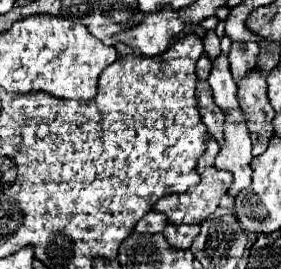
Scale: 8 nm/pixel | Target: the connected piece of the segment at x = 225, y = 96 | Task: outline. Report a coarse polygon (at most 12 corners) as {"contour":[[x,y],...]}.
{"contour":[[220,55],[208,83],[214,103],[224,111],[238,109],[236,83],[226,55]]}

